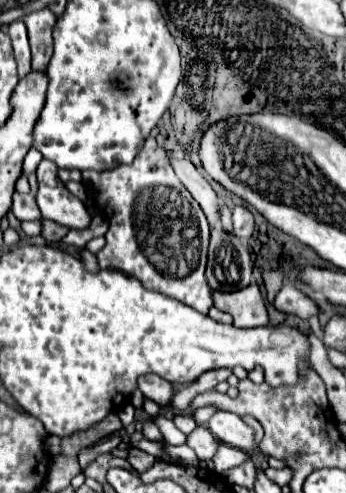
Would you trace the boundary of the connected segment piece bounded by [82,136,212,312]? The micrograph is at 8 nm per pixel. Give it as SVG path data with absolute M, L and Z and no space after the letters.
M148 136L132 164L106 172L84 170L82 184L96 202L106 202L104 214L110 228L106 232L106 246L98 252L100 268L126 272L146 288L168 294L200 312L208 312L212 306L212 290L204 278L210 236L208 222L200 204L196 204L174 174L166 150Z

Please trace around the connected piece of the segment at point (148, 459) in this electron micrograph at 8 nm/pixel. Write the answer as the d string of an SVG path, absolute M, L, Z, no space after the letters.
M132 448L132 450L130 450L130 456L128 456L128 462L130 462L130 466L134 466L138 472L144 472L144 470L148 470L148 468L156 462L156 458L150 456L150 454L146 454L146 452L142 452L142 450L138 450L138 448Z

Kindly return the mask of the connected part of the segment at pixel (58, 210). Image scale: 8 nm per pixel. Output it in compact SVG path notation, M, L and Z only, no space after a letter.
M42 160L38 164L36 176L38 176L38 194L36 202L42 212L44 220L58 222L60 226L66 226L70 230L84 230L90 226L90 214L86 206L72 196L62 180L58 178L56 164Z

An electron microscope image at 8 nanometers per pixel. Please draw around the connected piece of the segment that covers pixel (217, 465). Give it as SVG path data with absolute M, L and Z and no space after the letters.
M220 444L220 452L216 452L216 456L214 456L214 470L218 474L224 474L226 470L238 466L244 460L250 460L250 454L238 450L238 448L232 448L228 444Z

